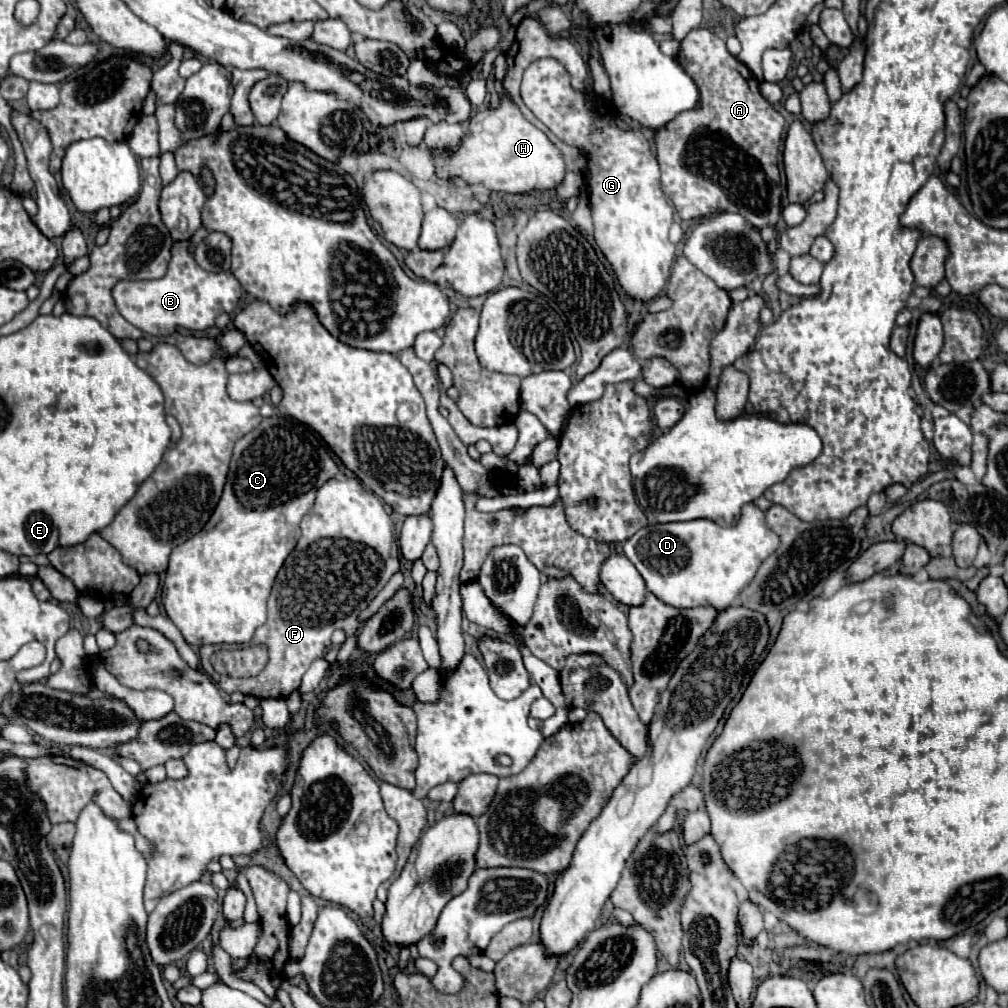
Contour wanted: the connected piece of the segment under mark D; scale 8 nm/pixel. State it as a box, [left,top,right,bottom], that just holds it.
[624,504,778,612]

